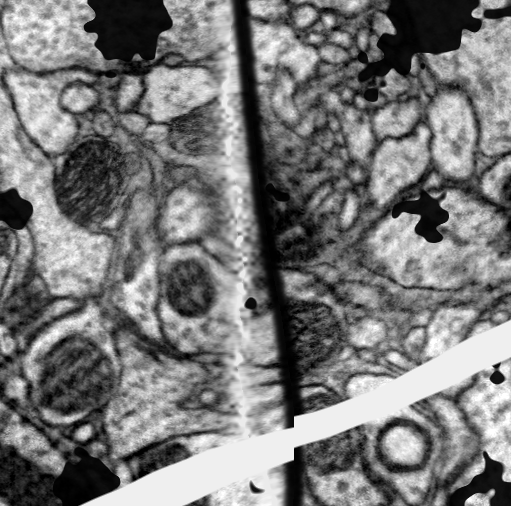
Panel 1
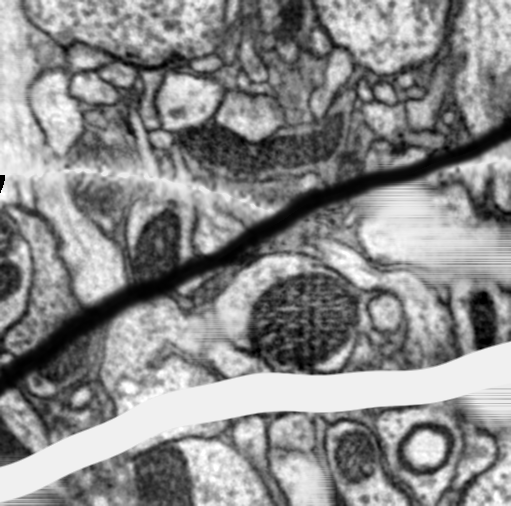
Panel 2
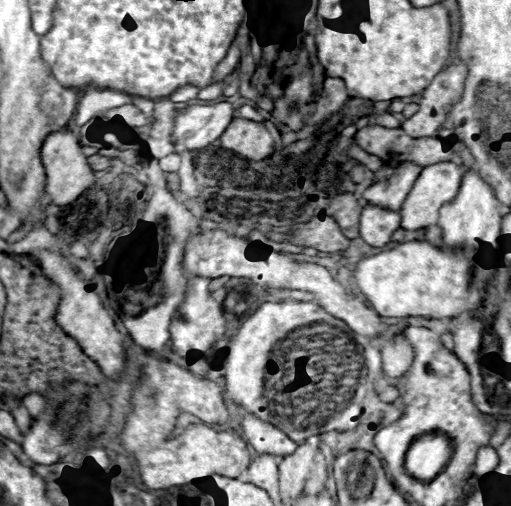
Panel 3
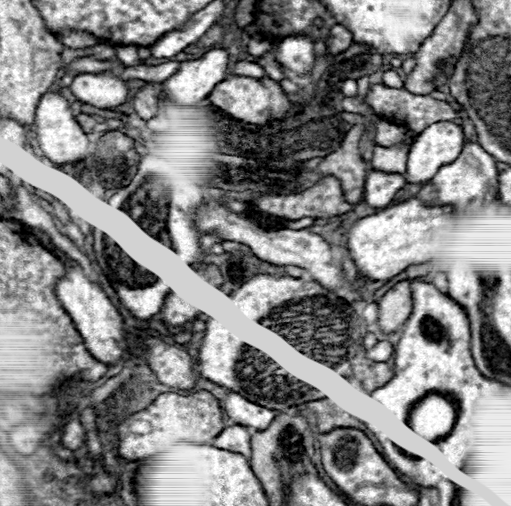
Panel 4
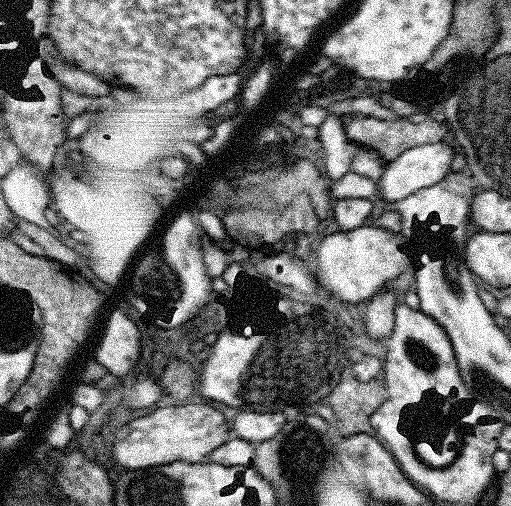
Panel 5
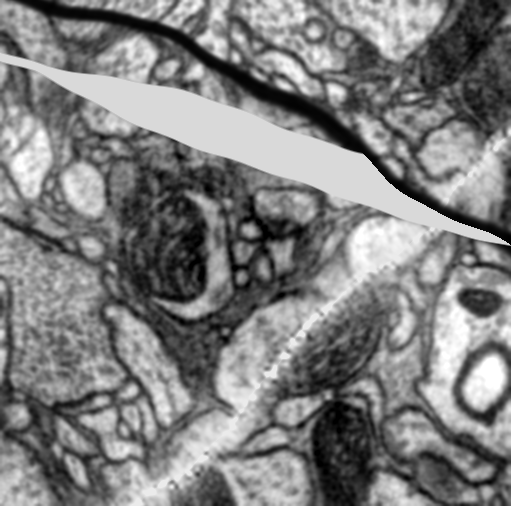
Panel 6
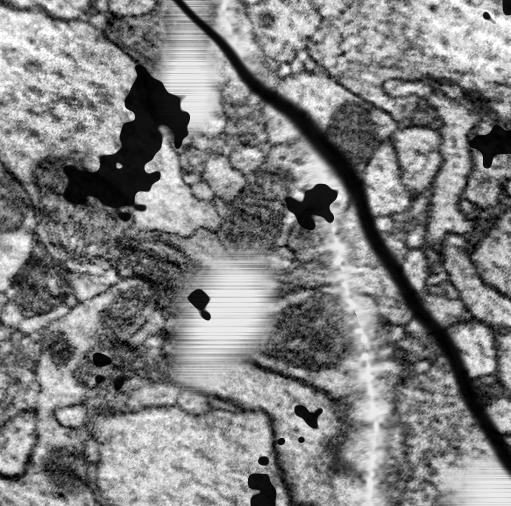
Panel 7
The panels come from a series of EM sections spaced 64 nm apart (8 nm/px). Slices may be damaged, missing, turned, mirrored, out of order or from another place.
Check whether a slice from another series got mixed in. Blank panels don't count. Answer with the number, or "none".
7

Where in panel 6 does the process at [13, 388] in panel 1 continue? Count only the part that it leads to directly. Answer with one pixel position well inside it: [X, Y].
[19, 417]

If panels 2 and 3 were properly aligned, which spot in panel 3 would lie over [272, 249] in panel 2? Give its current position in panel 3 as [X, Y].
[275, 297]

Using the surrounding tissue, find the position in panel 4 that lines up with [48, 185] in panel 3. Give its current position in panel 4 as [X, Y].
[41, 140]

